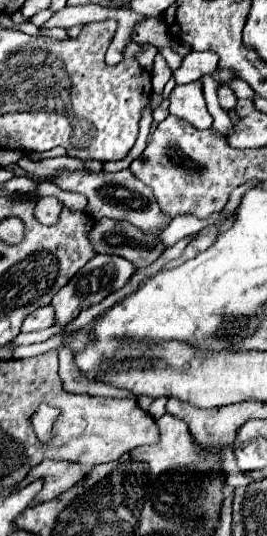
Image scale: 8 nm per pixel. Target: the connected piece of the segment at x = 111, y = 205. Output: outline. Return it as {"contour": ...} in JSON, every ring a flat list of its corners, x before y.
{"contour":[[129,169,119,171,119,173,107,173,107,171,91,171,91,173,59,173,53,177,53,183,59,185,61,189,67,191,77,191,87,195,89,203,87,203,87,213,95,219,117,219,117,221,129,221,135,227,147,231,147,229,165,229,171,221,171,217,167,217,167,213,163,213,159,209,159,203,155,201,155,195,151,193,151,187,143,185]]}

